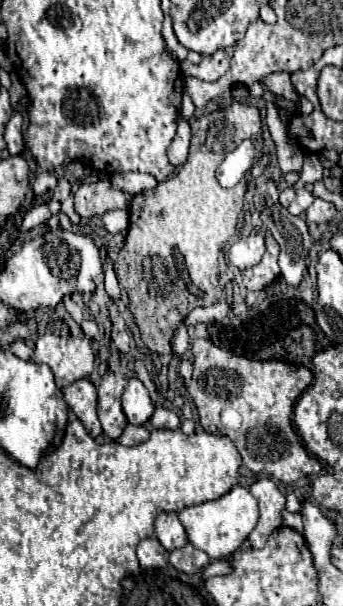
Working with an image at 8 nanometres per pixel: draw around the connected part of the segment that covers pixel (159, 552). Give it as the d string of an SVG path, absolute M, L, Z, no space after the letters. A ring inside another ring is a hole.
M149 537L137 545L137 559L143 569L159 569L167 563L167 551L155 537Z

